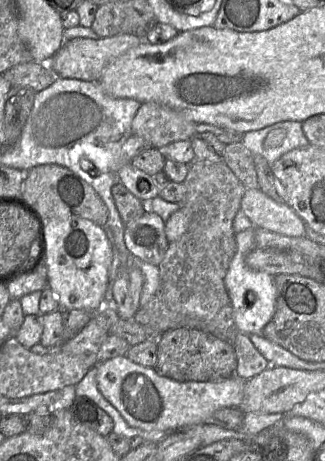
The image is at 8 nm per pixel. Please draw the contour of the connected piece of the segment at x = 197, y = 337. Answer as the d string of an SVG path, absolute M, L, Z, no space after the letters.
M177 328L159 335L155 371L176 381L221 381L235 375L237 358L233 345L226 340L193 328Z

